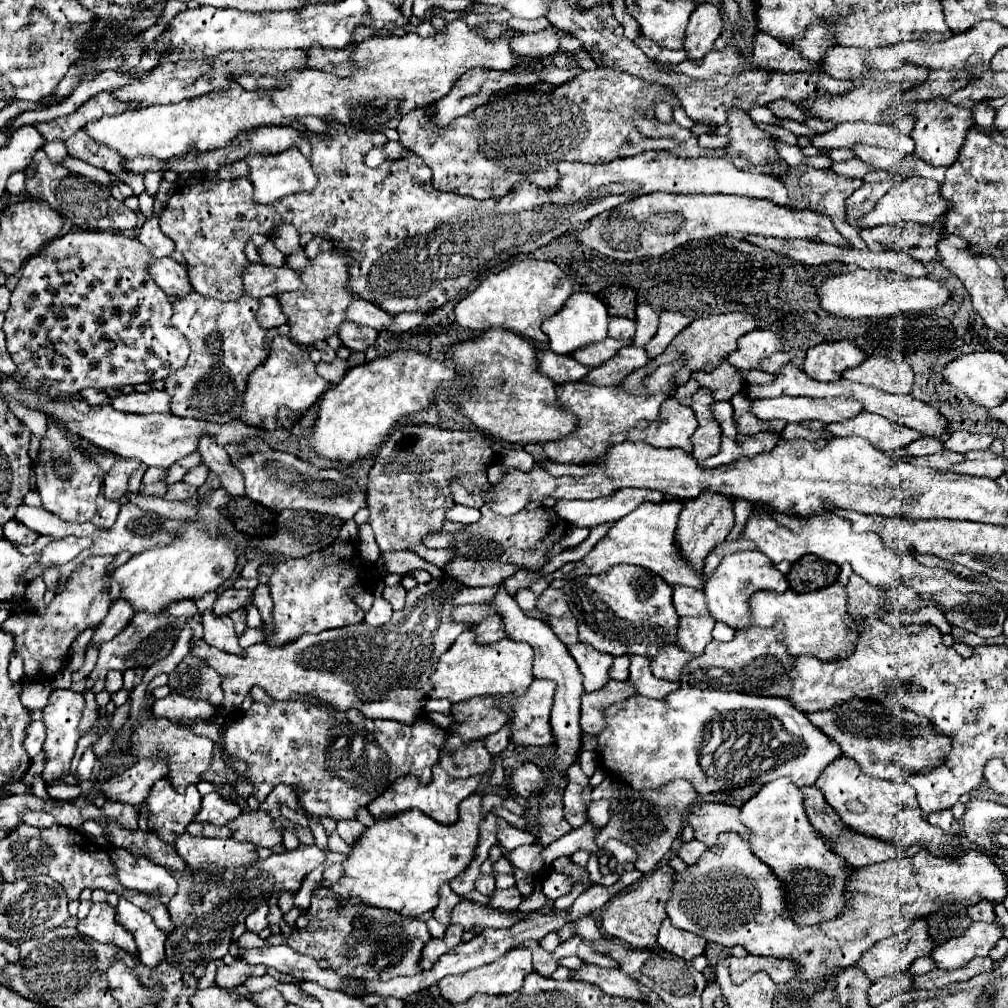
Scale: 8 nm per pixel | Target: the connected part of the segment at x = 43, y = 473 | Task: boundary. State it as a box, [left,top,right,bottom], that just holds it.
[34,422,120,528]

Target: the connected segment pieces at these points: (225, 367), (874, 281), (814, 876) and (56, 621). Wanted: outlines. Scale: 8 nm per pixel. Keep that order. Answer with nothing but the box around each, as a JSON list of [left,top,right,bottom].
[[166,292,268,420],[818,270,948,318],[740,778,852,926],[2,556,114,678]]

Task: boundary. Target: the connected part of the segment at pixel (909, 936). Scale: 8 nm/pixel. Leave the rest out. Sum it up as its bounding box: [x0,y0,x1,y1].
[856,920,932,984]

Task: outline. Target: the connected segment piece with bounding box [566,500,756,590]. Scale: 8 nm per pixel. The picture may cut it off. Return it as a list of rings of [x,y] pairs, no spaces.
[[[680,500],[674,502],[662,502],[662,504],[640,504],[636,510],[632,510],[628,516],[620,518],[618,522],[612,524],[612,528],[606,532],[606,536],[602,536],[598,540],[598,544],[582,558],[576,562],[576,568],[572,572],[566,574],[566,578],[576,578],[582,574],[602,574],[608,568],[616,566],[616,564],[636,564],[636,566],[644,566],[656,574],[660,574],[668,584],[676,586],[692,586],[702,590],[706,578],[712,574],[712,570],[720,564],[720,560],[736,550],[754,550],[756,546],[744,538],[738,538],[736,542],[722,542],[718,544],[706,558],[706,566],[704,566],[704,576],[698,576],[692,566],[688,566],[688,562],[680,556],[676,542],[674,542],[674,530],[678,524],[678,516],[680,516],[682,504]]]

